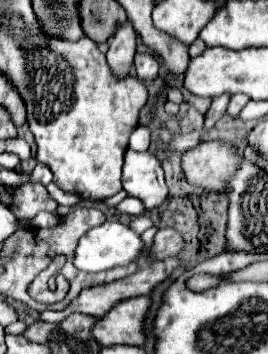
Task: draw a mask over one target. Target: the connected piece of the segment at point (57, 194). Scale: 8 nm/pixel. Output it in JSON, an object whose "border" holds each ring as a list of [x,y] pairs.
{"border":[[[53,182],[51,184],[47,184],[45,186],[47,188],[47,192],[49,192],[49,196],[57,202],[57,204],[61,204],[61,206],[75,206],[75,204],[79,204],[83,198],[81,196],[77,196],[77,194],[67,194],[67,192],[63,192],[61,188],[57,188]]]}

